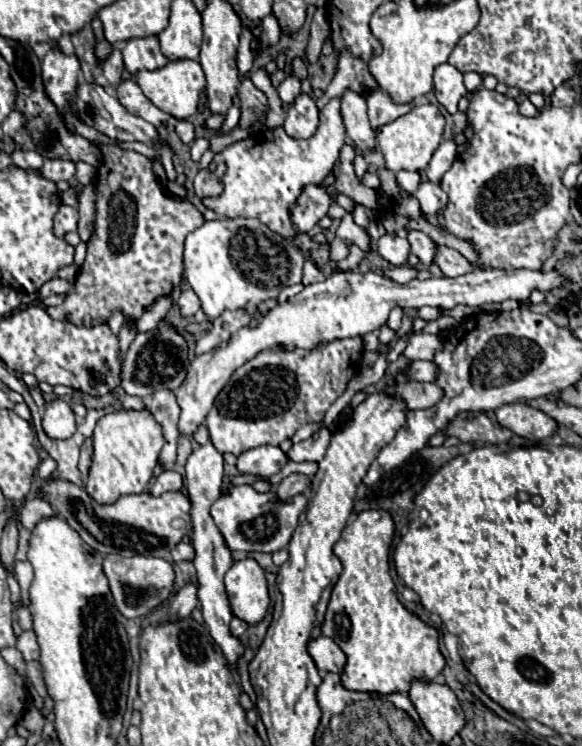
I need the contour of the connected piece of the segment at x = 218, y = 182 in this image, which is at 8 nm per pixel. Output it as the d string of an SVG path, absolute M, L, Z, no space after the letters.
M210 168L200 170L194 176L194 192L198 198L214 198L222 194L222 176L218 172L212 172Z

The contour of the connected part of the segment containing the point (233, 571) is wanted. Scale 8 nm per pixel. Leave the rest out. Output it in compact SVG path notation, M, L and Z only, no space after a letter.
M252 558L234 562L226 572L226 594L236 618L246 624L258 624L266 616L270 596L264 570Z

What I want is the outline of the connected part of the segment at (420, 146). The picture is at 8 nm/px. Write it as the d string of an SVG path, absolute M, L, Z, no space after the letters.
M424 102L424 104L414 106L408 114L396 118L394 122L380 126L376 130L376 138L378 138L378 148L386 158L386 168L392 172L398 172L398 170L422 172L428 166L438 144L442 142L444 124L446 122L444 122L444 116L440 114L440 110L434 104Z

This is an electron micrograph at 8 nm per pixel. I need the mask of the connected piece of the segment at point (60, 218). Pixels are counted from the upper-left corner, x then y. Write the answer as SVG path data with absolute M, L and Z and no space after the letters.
M62 204L56 218L54 218L54 232L56 236L64 236L66 232L74 232L76 230L76 222L78 222L78 210L74 206L66 206Z

